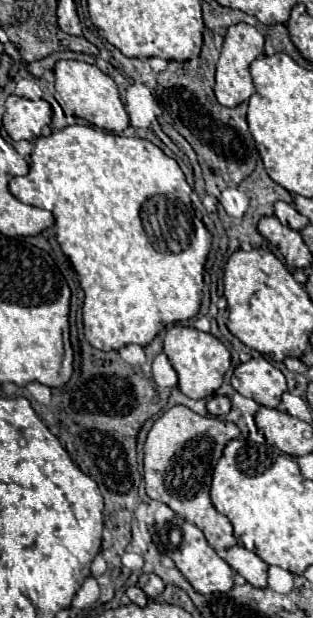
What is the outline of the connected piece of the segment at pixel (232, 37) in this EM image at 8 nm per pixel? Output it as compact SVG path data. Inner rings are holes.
M233 24L227 30L225 42L223 42L223 50L221 50L221 58L217 62L217 82L215 82L215 96L219 100L219 104L227 106L227 108L235 108L241 102L249 100L251 94L255 92L251 74L249 74L249 64L263 54L263 36L249 24Z

